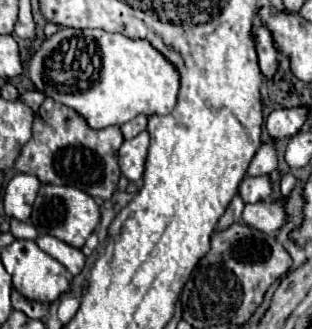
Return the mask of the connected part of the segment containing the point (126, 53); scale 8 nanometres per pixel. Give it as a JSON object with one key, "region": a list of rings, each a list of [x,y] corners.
{"region":[[[60,28],[28,62],[36,90],[78,112],[90,128],[122,126],[138,114],[170,114],[178,96],[176,68],[146,40],[130,40],[104,30]]]}

